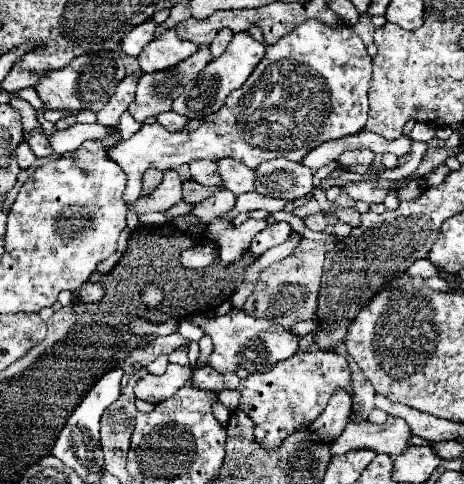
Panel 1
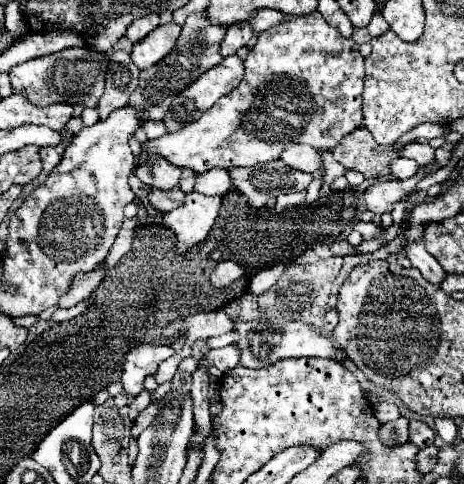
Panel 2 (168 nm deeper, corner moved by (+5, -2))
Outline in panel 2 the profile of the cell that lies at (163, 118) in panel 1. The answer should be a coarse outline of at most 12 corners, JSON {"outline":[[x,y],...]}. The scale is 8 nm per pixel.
{"outline":[[146,120],[142,128],[148,140],[166,134],[164,122]]}

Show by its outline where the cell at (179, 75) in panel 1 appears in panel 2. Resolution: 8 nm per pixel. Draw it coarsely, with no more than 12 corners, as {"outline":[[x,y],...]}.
{"outline":[[190,14],[176,50],[142,70],[130,106],[162,120],[176,94],[222,62],[224,26]]}

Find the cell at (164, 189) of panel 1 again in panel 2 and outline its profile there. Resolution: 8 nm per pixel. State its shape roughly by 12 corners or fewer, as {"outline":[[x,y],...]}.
{"outline":[[150,156],[134,174],[142,184],[172,190],[182,168]]}

